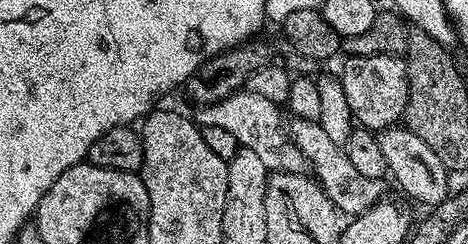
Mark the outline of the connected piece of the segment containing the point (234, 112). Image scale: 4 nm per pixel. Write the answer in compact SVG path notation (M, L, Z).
M243 90L214 105L199 107L194 118L201 127L224 128L233 133L243 149L257 153L268 171L303 174L306 170L306 155L293 140L285 115L282 110L280 115L280 110L277 103Z

